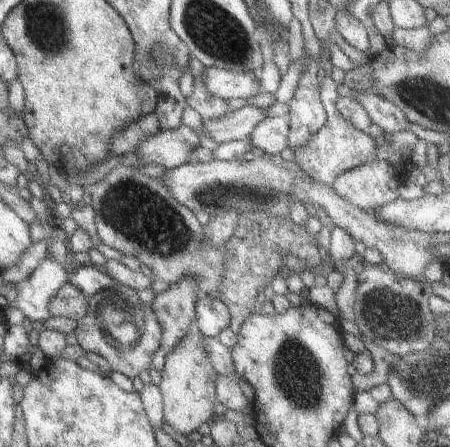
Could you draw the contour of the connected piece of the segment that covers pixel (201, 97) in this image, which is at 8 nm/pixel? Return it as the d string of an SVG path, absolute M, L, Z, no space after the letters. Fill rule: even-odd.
M196 58L188 59L187 69L192 76L192 90L186 94L185 104L195 110L201 120L214 120L229 111L227 100L220 100L206 92L203 83L203 70L205 66Z

